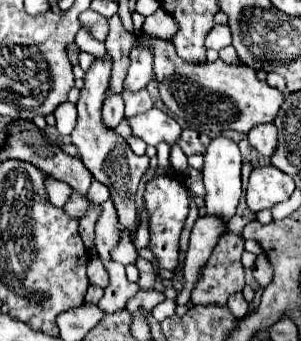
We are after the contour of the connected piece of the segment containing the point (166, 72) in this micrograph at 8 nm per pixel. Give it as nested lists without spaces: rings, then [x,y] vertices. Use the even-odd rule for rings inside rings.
[[[151,41],[151,45],[153,45],[153,51],[155,51],[155,77],[157,77],[159,85],[161,85],[161,89],[159,89],[159,91],[161,91],[161,101],[165,103],[167,109],[173,111],[173,115],[175,115],[177,119],[187,121],[187,123],[191,121],[191,125],[187,125],[187,127],[203,129],[203,131],[209,133],[209,135],[219,135],[219,133],[229,131],[229,129],[241,131],[241,133],[249,133],[251,127],[255,127],[255,125],[261,125],[261,123],[273,123],[273,121],[275,121],[275,117],[277,117],[277,113],[279,113],[279,109],[281,109],[285,97],[283,97],[283,93],[281,93],[279,89],[273,89],[273,87],[269,87],[265,81],[259,81],[257,75],[255,75],[255,69],[251,69],[251,67],[247,67],[247,65],[227,65],[227,63],[223,63],[221,59],[215,61],[215,63],[207,63],[207,65],[187,65],[185,61],[181,61],[181,57],[177,57],[177,53],[175,53],[175,49],[173,49],[173,43],[167,45],[165,41]]]

